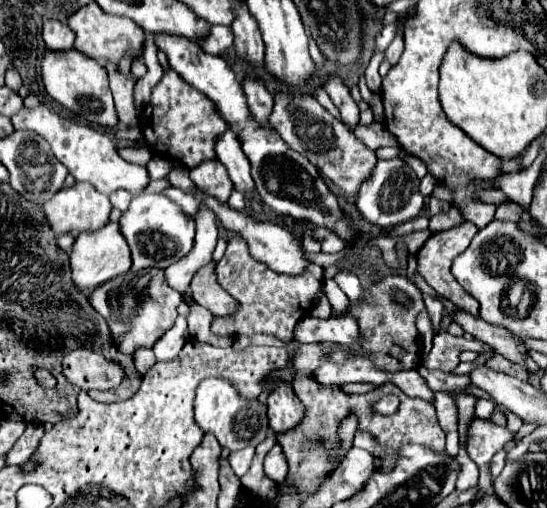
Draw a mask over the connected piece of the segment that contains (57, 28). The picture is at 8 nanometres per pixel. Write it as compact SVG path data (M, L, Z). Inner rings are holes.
M47 20L43 24L43 40L49 50L73 50L75 48L75 34L73 30L59 22L59 20Z

